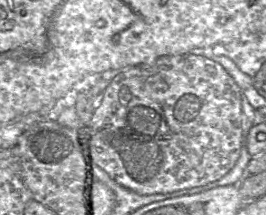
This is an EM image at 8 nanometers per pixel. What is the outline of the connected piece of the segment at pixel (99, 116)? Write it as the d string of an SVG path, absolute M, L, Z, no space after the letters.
M167 55L156 59L151 64L128 67L113 75L104 91L100 105L93 113L87 126L88 153L106 177L139 195L170 193L217 181L234 167L240 156L242 146L241 94L242 90L220 64L201 55Z

